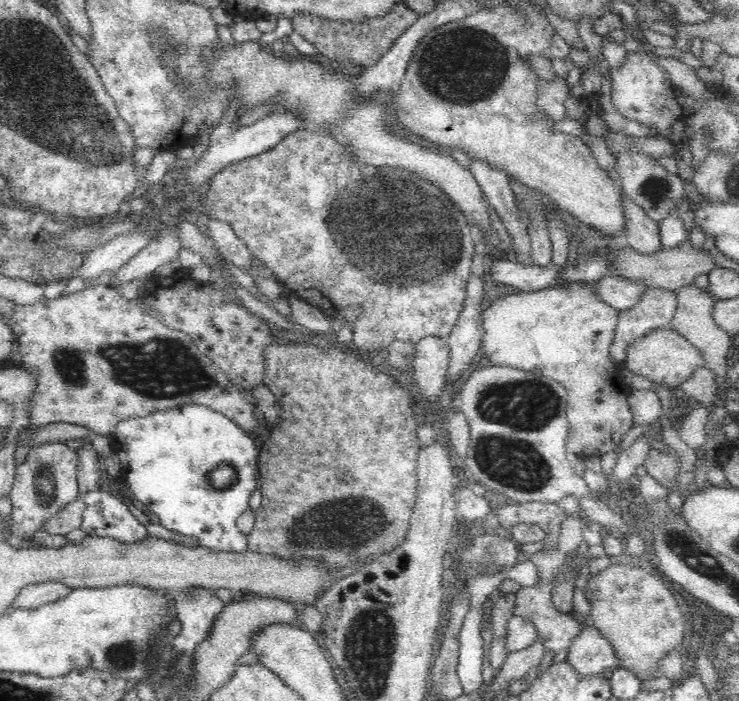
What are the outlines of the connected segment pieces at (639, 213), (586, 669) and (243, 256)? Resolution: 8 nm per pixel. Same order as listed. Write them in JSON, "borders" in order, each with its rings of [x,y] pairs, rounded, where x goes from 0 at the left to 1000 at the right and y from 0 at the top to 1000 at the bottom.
{"borders":[[[[842,274],[842,295],[844,295],[844,331],[843,342],[848,351],[869,362],[885,362],[896,358],[896,338],[893,338],[893,321],[882,314],[869,295],[858,291],[846,275]]],[[[793,887],[788,902],[774,914],[765,944],[785,963],[809,964],[824,960],[838,946],[831,924],[813,902]]],[[[283,311],[280,322],[299,364],[327,387],[336,388],[342,364],[336,358],[333,347],[319,337],[311,320],[303,314]]]]}

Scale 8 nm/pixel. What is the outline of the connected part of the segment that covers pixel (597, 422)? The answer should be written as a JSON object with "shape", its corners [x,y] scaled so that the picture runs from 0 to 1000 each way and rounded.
{"shape":[[[777,401],[760,409],[739,409],[733,414],[683,421],[671,425],[652,445],[652,491],[645,512],[683,524],[735,534],[754,542],[766,552],[769,571],[767,646],[777,650],[815,652],[834,642],[842,622],[859,608],[858,592],[851,581],[846,558],[846,539],[825,509],[825,494],[831,488],[838,442],[825,437],[806,418],[804,407]]]}

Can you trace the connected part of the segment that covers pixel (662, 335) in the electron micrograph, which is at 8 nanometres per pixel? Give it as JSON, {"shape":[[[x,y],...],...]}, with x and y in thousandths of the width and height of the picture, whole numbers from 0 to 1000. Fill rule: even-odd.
{"shape":[[[900,466],[880,471],[880,476],[858,485],[858,491],[850,494],[847,512],[843,516],[855,532],[878,539],[884,545],[905,549],[913,556],[915,551],[928,545],[945,525],[955,524],[955,512],[950,502],[934,489],[926,478]]]}

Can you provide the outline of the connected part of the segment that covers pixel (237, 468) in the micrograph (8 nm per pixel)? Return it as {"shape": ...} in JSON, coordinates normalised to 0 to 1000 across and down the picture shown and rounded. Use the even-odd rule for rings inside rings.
{"shape":[[[254,576],[164,599],[150,626],[164,660],[171,706],[189,723],[211,733],[217,749],[238,762],[263,767],[276,782],[298,787],[333,787],[337,783],[334,763],[321,753],[321,743],[337,725],[338,706],[349,698],[350,646],[344,628],[319,602],[280,579]]]}

